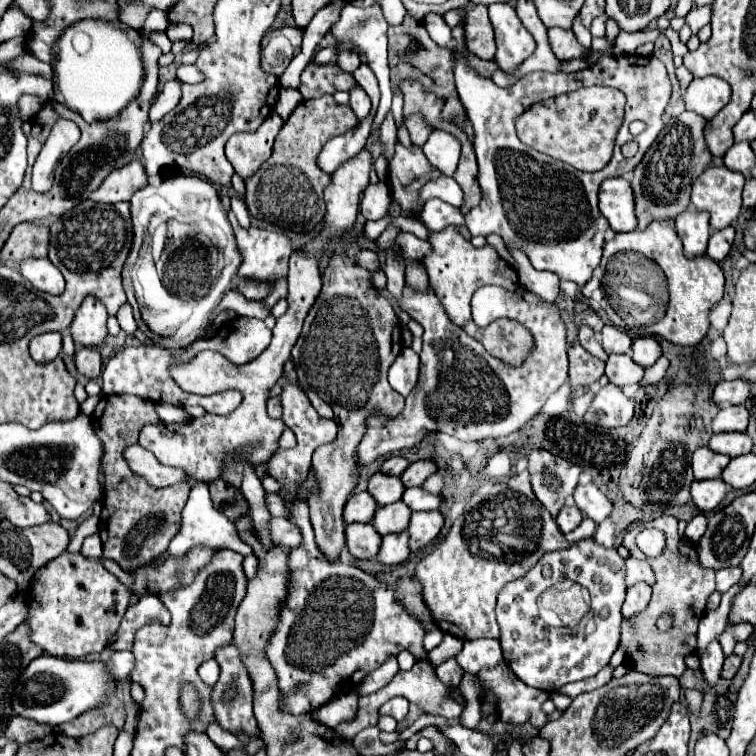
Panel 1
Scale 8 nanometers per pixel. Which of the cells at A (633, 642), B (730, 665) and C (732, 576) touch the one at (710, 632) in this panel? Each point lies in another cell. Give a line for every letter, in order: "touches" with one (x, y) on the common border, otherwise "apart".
A: touches (696, 630)
B: apart
C: touches (730, 588)

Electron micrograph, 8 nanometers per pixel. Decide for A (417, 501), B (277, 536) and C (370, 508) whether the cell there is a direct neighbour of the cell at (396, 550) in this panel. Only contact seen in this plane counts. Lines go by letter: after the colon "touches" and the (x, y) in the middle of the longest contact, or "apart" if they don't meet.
A: apart
B: apart
C: apart

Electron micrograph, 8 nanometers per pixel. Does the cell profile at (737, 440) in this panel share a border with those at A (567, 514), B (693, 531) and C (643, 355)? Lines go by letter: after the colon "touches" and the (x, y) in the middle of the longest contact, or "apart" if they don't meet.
A: apart
B: apart
C: apart

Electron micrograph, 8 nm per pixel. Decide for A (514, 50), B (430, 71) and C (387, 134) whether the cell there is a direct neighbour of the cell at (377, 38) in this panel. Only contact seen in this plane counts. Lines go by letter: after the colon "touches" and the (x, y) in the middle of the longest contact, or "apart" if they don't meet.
A: apart
B: touches (388, 61)
C: touches (382, 122)

